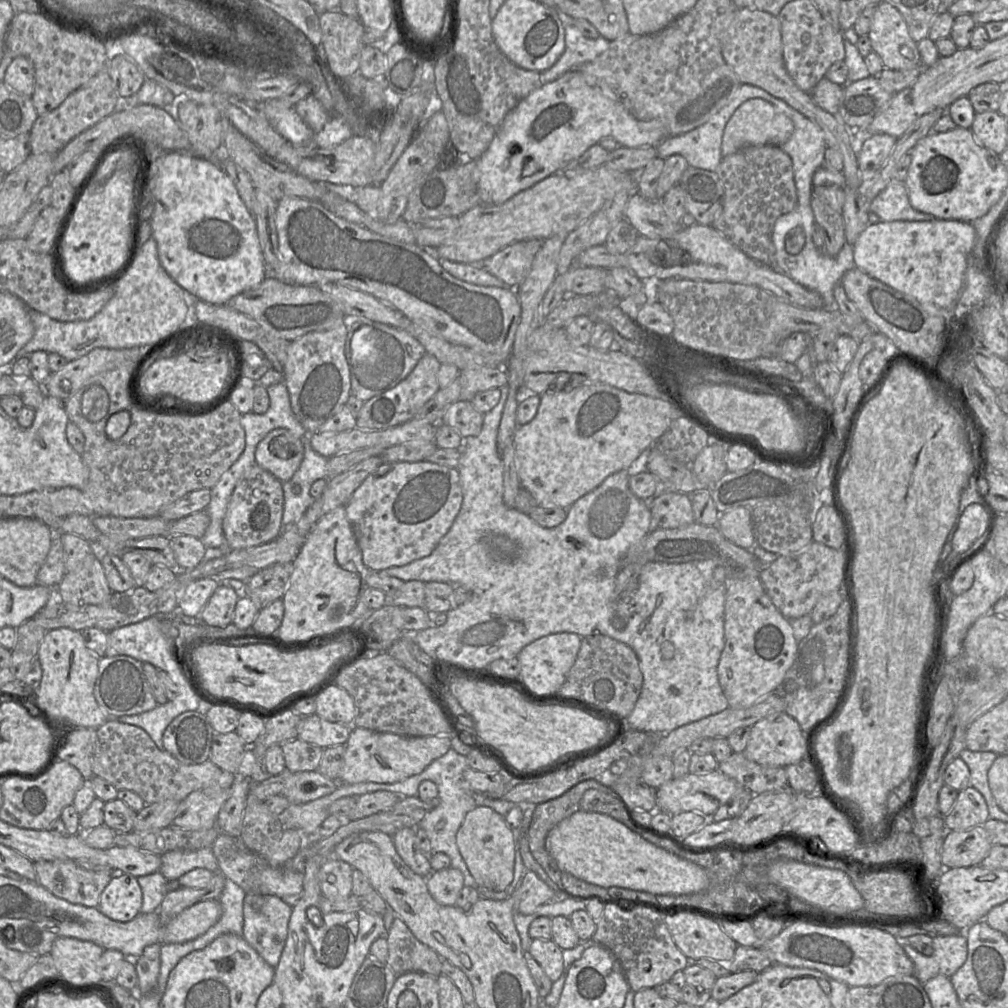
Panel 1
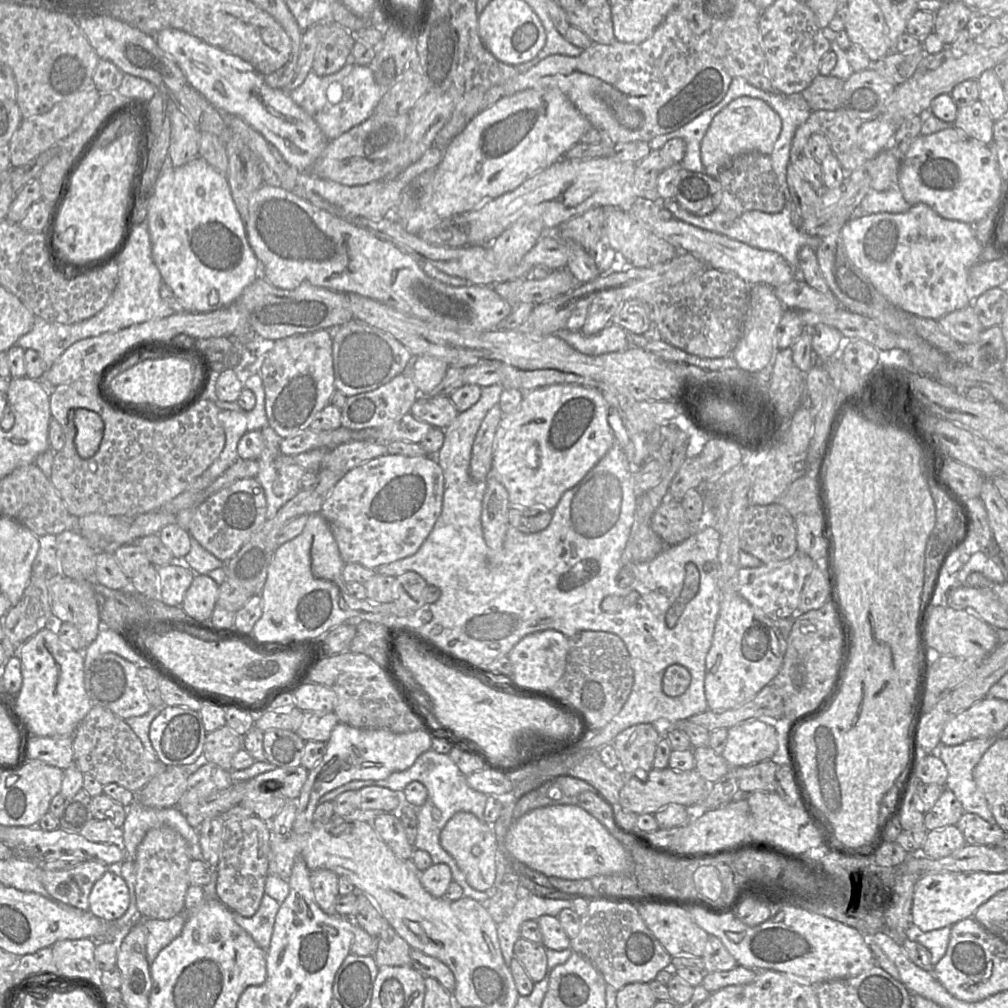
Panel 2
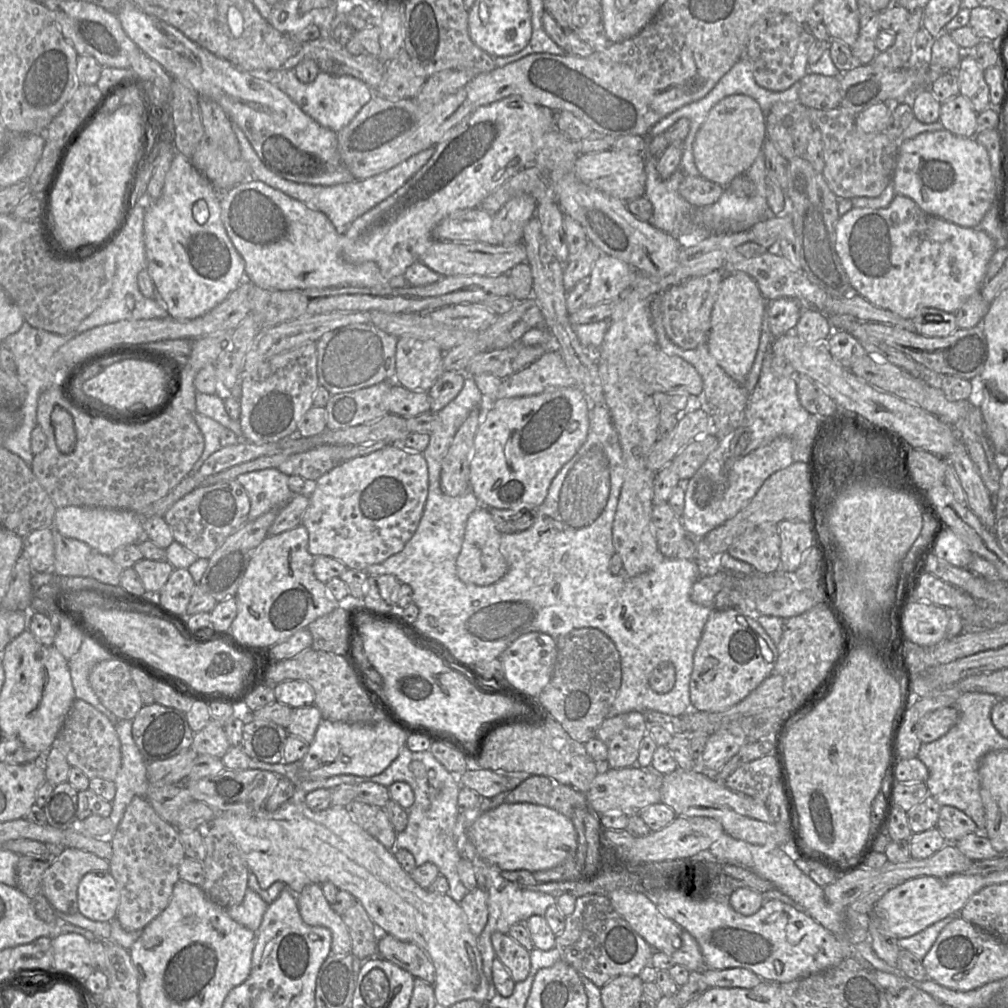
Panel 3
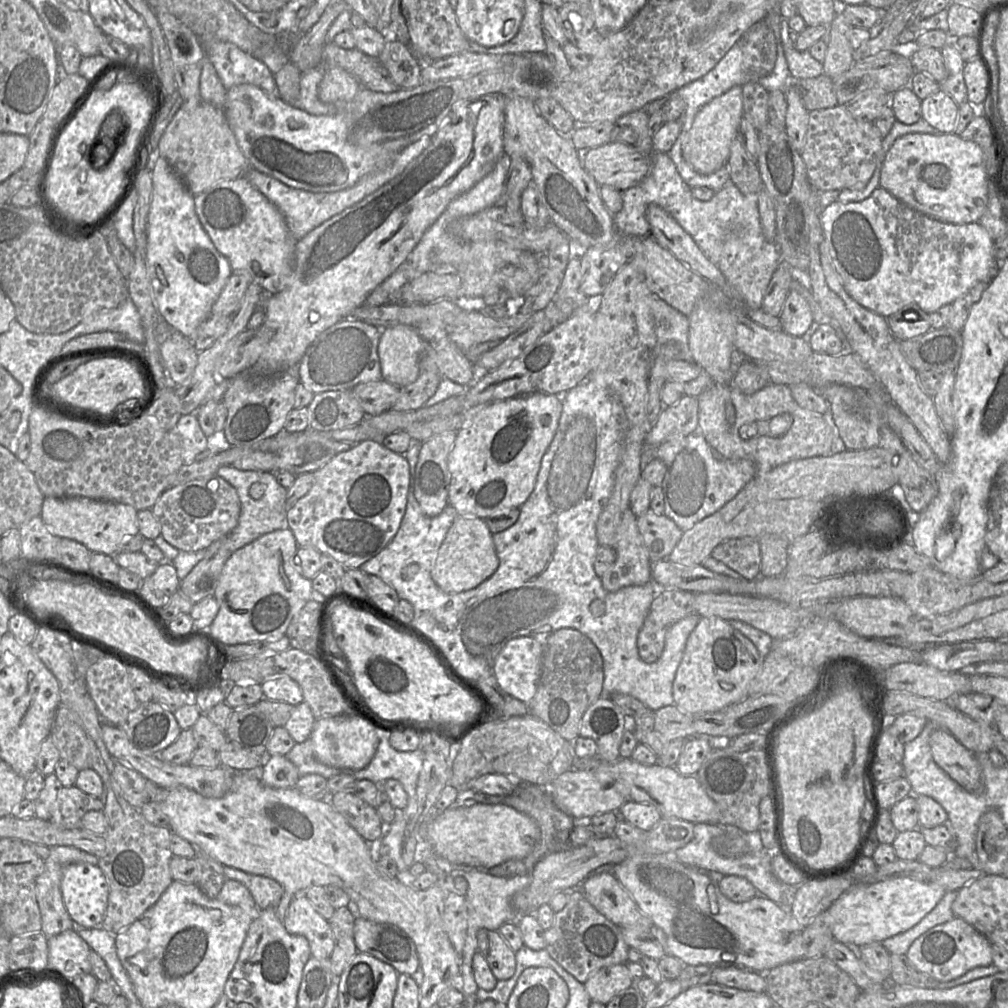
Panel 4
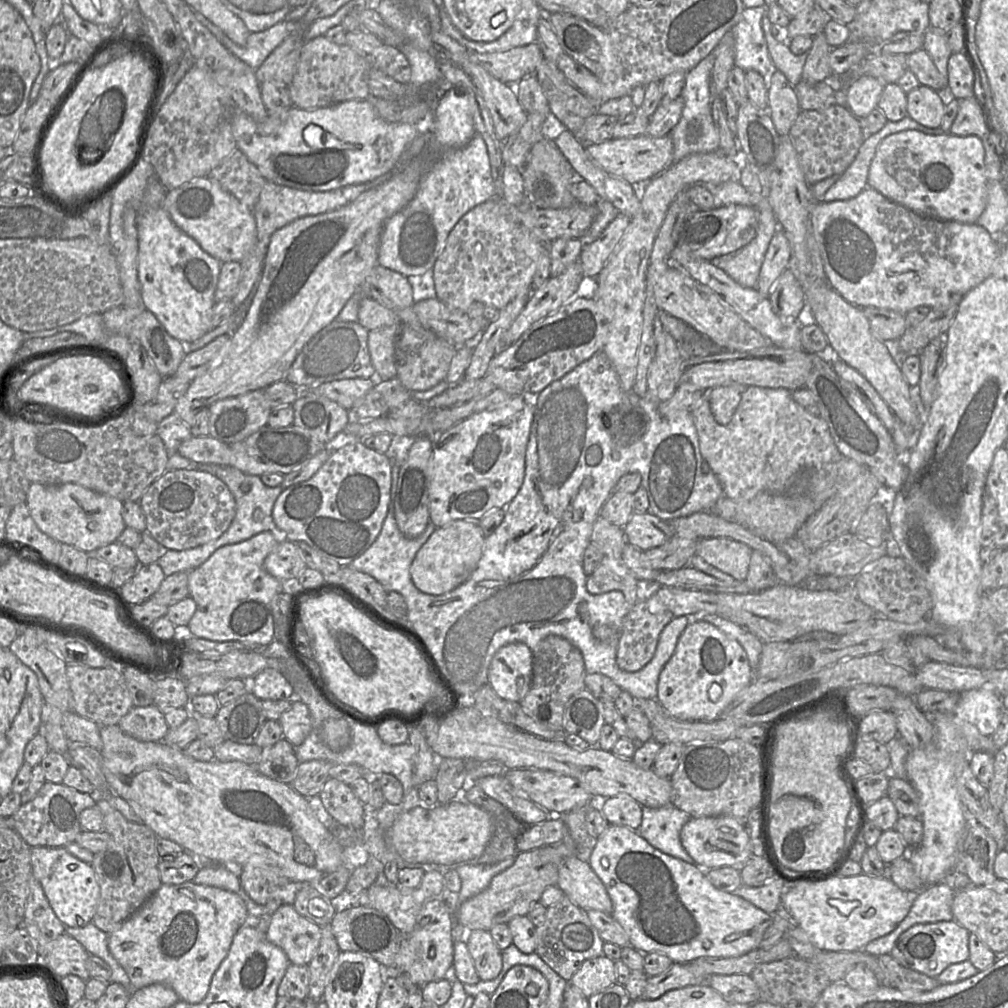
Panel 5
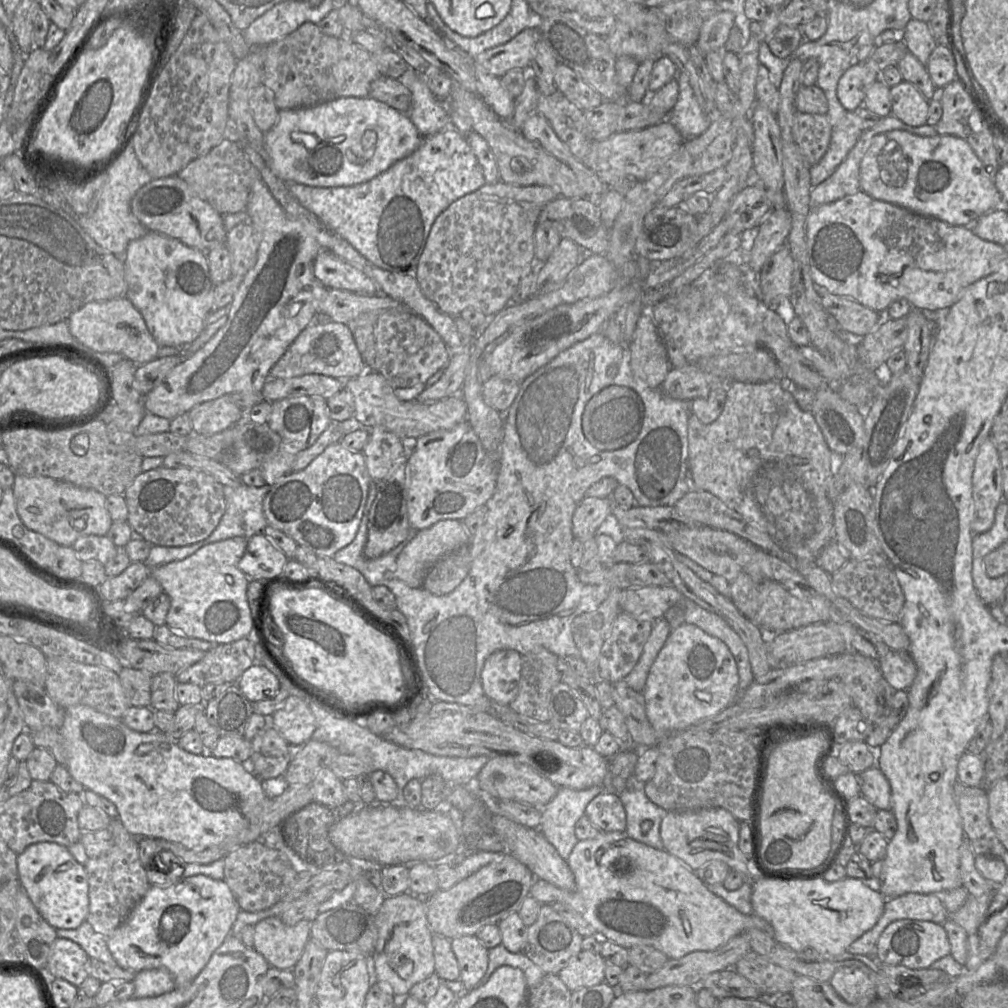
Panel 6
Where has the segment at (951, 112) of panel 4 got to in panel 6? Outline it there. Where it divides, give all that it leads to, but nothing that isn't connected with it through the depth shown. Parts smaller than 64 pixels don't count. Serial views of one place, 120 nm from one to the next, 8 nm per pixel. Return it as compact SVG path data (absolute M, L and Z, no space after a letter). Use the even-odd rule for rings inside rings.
M902 81L890 88L891 115L913 127L927 124L929 100L909 82Z

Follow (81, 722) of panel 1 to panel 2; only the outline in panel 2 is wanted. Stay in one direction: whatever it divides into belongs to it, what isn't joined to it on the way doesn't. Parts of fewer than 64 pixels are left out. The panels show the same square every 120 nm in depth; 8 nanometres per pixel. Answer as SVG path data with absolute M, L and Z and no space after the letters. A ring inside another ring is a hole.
M45 628L25 641L17 656L21 664L22 686L16 694L16 710L33 736L73 735L93 706L85 689L83 653L64 646L53 630Z

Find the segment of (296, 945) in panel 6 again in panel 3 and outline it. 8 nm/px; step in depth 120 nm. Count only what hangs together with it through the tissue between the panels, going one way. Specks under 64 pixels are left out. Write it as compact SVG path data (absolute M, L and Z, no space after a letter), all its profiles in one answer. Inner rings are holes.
M310 884L297 895L297 903L302 920L310 926L322 926L332 935L331 953L351 954L351 939L341 915L332 909L325 898L321 884Z

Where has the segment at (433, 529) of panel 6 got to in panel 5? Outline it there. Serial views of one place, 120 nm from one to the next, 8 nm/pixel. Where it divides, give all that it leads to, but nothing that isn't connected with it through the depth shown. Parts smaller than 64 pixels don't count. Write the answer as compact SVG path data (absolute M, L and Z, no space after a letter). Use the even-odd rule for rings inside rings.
M456 520L437 527L417 552L410 568L414 585L430 595L450 592L463 584L476 568L483 552L486 537L478 521Z

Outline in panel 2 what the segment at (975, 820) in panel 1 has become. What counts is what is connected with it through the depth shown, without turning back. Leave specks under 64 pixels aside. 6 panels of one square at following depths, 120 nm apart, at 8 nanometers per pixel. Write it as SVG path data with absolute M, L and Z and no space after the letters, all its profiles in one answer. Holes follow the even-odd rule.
M944 789L934 806L925 812L924 828L931 831L955 825L963 813L965 811L955 794L949 789Z

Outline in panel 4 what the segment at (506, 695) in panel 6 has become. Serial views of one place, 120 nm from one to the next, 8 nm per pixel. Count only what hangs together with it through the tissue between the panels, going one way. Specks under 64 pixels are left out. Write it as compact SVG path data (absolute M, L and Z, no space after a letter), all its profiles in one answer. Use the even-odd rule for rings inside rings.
M528 636L510 640L498 653L492 671L501 688L528 704L541 675L543 645Z

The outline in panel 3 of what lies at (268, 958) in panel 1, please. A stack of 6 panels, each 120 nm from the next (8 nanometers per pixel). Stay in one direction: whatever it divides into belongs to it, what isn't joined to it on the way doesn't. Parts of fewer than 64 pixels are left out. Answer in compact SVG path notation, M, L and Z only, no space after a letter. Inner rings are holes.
M247 889L243 901L226 910L235 922L256 933L268 906L256 892Z

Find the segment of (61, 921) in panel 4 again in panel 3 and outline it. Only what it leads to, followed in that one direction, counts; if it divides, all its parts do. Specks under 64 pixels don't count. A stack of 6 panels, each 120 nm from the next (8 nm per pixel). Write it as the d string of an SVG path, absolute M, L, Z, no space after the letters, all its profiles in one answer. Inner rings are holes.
M77 848L58 849L54 863L46 870L41 881L42 892L51 906L64 914L78 912L77 890L81 879L91 871L107 871L108 860Z

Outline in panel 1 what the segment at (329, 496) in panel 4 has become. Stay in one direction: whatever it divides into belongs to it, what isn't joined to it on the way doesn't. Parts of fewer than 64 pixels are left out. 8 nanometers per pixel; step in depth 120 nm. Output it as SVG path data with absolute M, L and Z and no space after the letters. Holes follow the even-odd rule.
M419 461L419 462L396 462L391 463L389 471L383 475L378 476L376 474L368 476L362 484L352 494L348 503L344 506L346 510L347 518L351 524L357 543L362 552L363 563L371 571L381 571L386 568L394 566L404 566L415 560L429 556L436 548L442 537L451 528L457 514L460 511L463 501L462 488L460 483L459 472L456 468L446 467L433 463L430 461Z

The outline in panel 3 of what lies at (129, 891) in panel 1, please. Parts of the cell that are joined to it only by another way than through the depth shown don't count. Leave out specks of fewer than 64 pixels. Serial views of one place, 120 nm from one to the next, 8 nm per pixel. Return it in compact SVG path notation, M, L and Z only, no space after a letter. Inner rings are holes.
M107 870L91 871L83 876L78 885L78 912L98 922L115 919L120 894L114 877Z

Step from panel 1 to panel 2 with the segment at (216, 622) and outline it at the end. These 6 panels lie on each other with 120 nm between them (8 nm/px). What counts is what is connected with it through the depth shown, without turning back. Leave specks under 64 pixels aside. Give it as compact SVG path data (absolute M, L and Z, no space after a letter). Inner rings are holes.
M195 574L181 608L192 620L206 623L216 607L218 586L207 575Z

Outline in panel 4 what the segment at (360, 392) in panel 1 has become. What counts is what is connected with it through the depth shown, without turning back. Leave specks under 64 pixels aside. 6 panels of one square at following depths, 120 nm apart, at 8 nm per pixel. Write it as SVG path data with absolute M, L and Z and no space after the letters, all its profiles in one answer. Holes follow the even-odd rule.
M343 319L322 331L309 345L296 372L300 383L313 394L352 390L356 385L382 379L378 355L381 329L359 320Z

